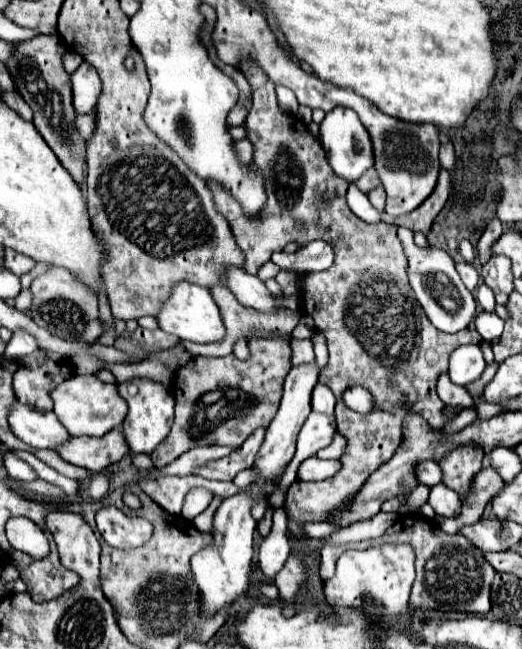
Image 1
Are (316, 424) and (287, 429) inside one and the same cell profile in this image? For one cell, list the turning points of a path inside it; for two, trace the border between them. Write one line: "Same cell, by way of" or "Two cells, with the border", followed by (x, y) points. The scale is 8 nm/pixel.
Two cells, with the border (283, 471), (286, 470), (291, 459), (295, 456), (298, 434), (307, 417), (312, 412)

